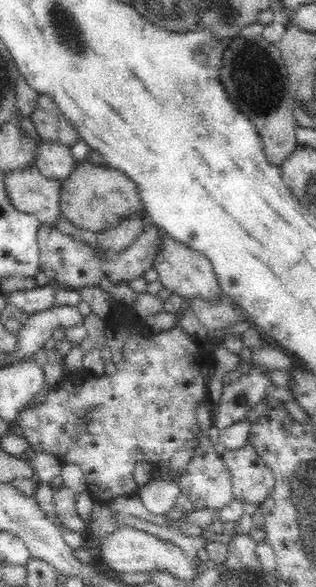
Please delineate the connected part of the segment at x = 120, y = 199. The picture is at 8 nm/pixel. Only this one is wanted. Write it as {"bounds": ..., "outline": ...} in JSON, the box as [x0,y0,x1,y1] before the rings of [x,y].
{"bounds":[60,161,144,232],"outline":[[[86,161],[79,163],[62,183],[60,214],[80,230],[103,232],[120,225],[136,213],[144,213],[144,203],[140,202],[138,185],[119,170],[105,166],[96,167]]]}

